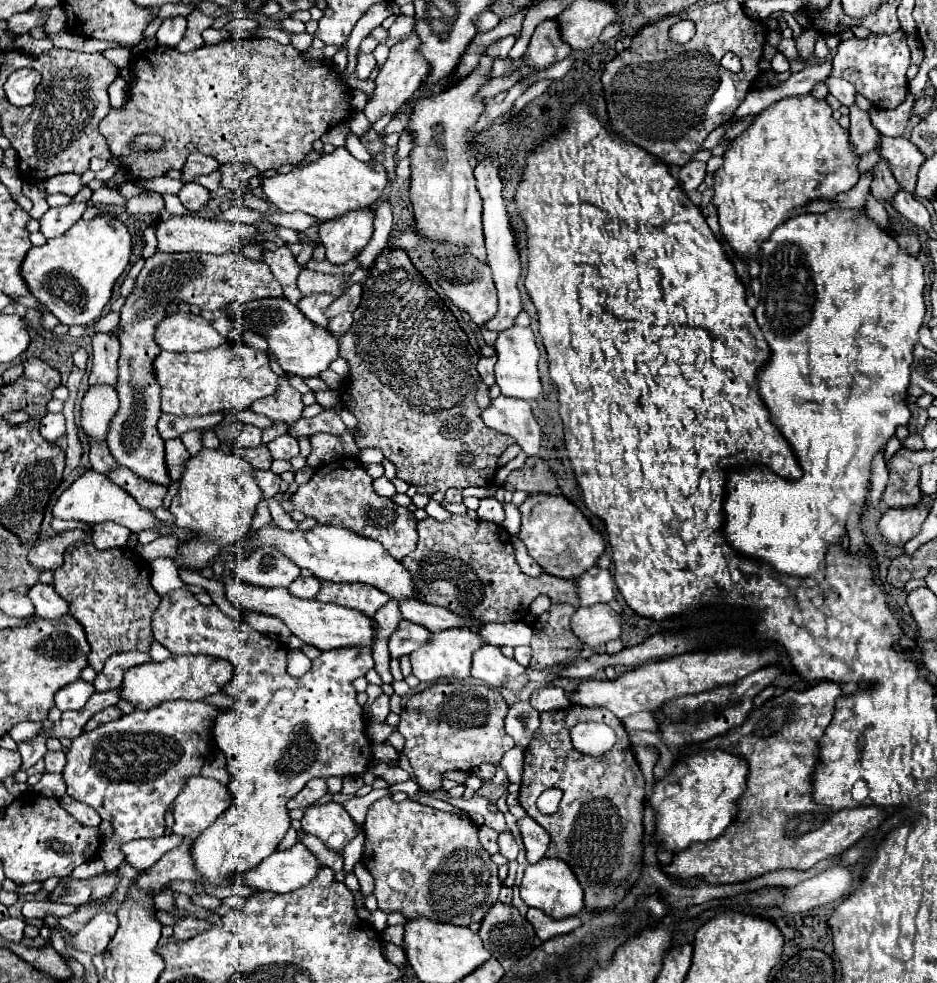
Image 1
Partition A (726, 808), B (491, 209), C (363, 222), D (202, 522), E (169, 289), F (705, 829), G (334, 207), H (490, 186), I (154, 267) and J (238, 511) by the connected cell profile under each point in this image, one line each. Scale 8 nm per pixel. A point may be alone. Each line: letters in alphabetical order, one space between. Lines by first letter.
A F
B H
C
D J
E I
G

